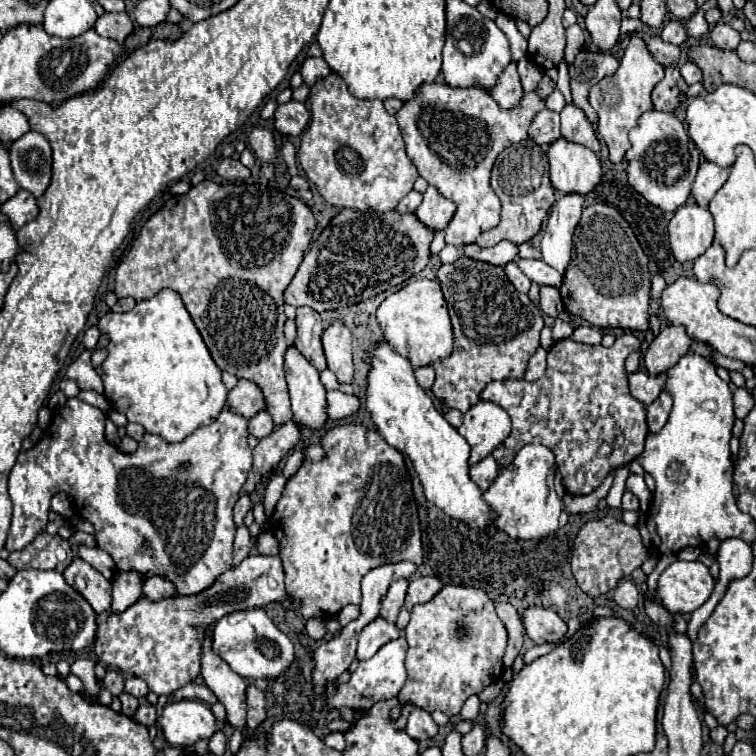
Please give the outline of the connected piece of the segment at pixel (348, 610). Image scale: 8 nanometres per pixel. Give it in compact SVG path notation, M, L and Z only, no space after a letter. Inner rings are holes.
M350 604L350 606L346 606L346 608L338 614L338 620L340 620L342 626L346 626L346 624L350 624L352 620L356 620L358 616L360 616L360 608L354 606L354 604Z

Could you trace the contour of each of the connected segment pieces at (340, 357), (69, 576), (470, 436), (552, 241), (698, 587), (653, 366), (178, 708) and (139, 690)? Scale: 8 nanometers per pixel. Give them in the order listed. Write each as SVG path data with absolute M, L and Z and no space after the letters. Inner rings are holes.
M334 320L322 334L322 346L328 360L328 368L336 374L338 382L354 382L352 362L352 332L342 320Z
M74 558L74 562L64 570L66 582L76 588L96 614L106 614L112 604L112 584L98 570L94 570L82 558Z
M478 402L464 414L458 432L472 448L470 464L476 464L510 436L510 416L498 404Z
M566 194L554 202L546 230L542 234L542 260L554 270L564 274L568 260L572 260L572 232L576 230L584 210L584 198L578 194Z
M674 560L658 578L656 596L670 612L694 612L714 590L714 578L702 562Z
M668 324L652 340L644 356L644 368L648 370L648 374L658 376L670 370L684 354L690 352L690 348L692 348L692 338L686 334L686 328Z
M180 700L164 708L160 726L170 746L192 746L216 732L216 718L208 704L198 700Z
M130 676L130 678L126 678L124 692L128 692L128 694L136 696L138 700L142 700L142 698L146 698L146 694L148 694L150 690L148 690L148 684L146 684L144 680L140 680L140 678L136 678L136 676Z

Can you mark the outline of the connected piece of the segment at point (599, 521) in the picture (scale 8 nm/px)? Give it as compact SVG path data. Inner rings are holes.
M612 516L596 518L580 526L576 538L574 538L574 550L572 550L572 574L580 586L582 592L596 598L602 594L608 594L622 578L628 578L646 558L646 548L642 544L642 538L638 534L636 526L628 526L622 520L616 520Z

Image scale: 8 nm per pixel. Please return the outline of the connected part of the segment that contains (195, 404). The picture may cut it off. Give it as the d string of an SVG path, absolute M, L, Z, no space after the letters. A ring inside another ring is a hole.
M162 290L158 296L138 302L130 312L108 312L100 318L100 332L110 336L108 358L102 364L104 394L110 400L110 406L122 412L128 422L142 424L146 432L156 434L170 444L178 444L196 428L212 424L224 410L228 390L222 384L220 368L214 364L198 328L184 308L184 302L174 290Z

